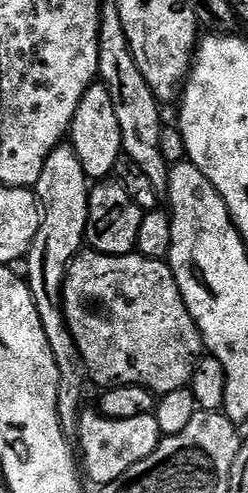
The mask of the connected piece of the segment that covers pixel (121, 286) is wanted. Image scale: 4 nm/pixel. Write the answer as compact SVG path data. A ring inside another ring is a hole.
M82 252L73 259L69 271L65 277L65 286L61 289L61 302L65 306L65 319L69 325L71 336L81 353L81 359L85 361L85 368L90 379L102 382L102 387L115 386L146 386L154 395L160 396L167 392L184 390L193 379L193 369L198 358L202 357L203 347L201 333L191 316L187 312L183 296L179 292L179 284L175 280L173 271L169 269L168 261L155 258L145 258L139 253L124 254L123 256L111 256L110 254L98 254L96 252Z

